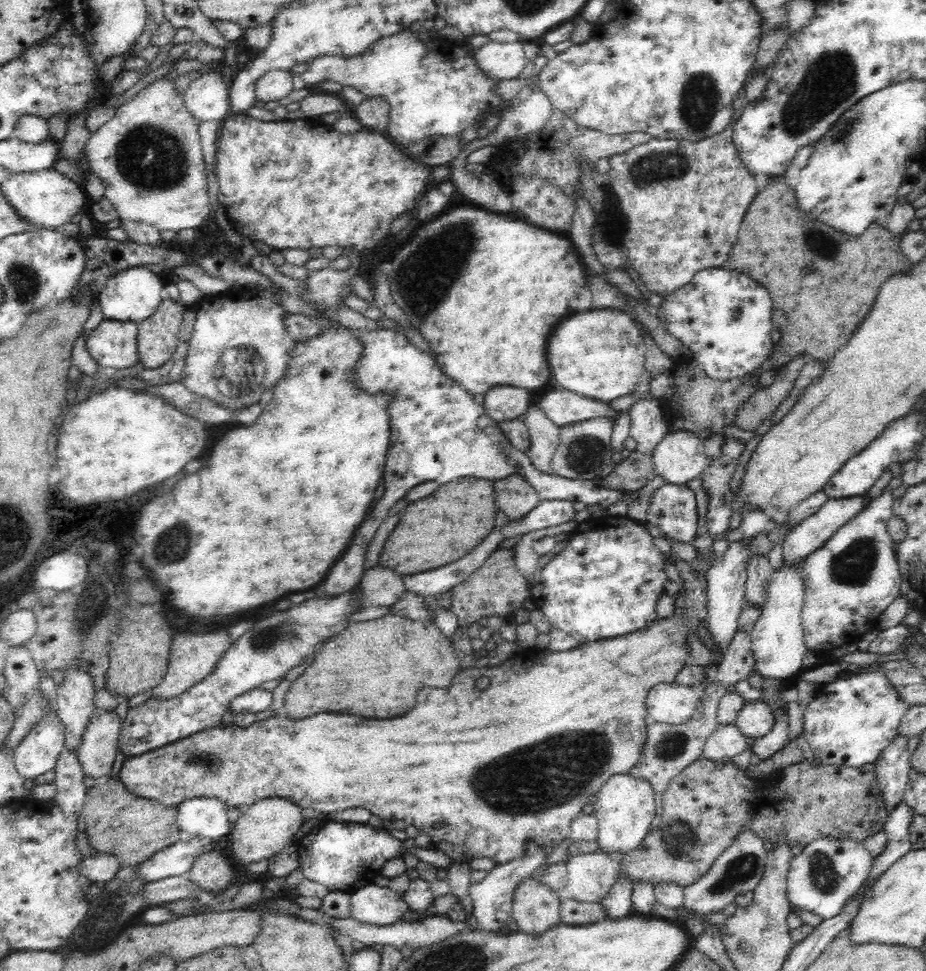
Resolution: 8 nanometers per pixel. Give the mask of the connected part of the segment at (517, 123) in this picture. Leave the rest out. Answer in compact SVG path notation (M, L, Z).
M534 90L522 104L515 107L508 104L503 107L498 112L499 127L494 128L483 141L466 144L464 151L468 155L483 146L500 145L507 140L515 140L530 132L542 130L552 114L552 108L550 99L541 90Z

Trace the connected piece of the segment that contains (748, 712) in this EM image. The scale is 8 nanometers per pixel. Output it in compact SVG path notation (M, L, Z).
M762 700L746 701L735 722L744 736L757 739L770 732L776 716L768 703Z

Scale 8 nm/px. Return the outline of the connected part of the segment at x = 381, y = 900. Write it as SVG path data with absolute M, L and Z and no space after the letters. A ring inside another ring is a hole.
M374 882L352 892L350 902L351 917L366 925L389 926L408 912L402 895L389 886L380 887Z

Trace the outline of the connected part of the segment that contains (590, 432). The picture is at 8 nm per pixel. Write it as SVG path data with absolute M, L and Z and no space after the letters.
M598 417L560 427L558 448L550 462L554 474L572 480L597 480L602 470L611 467L614 454L611 436L614 425L612 419Z

